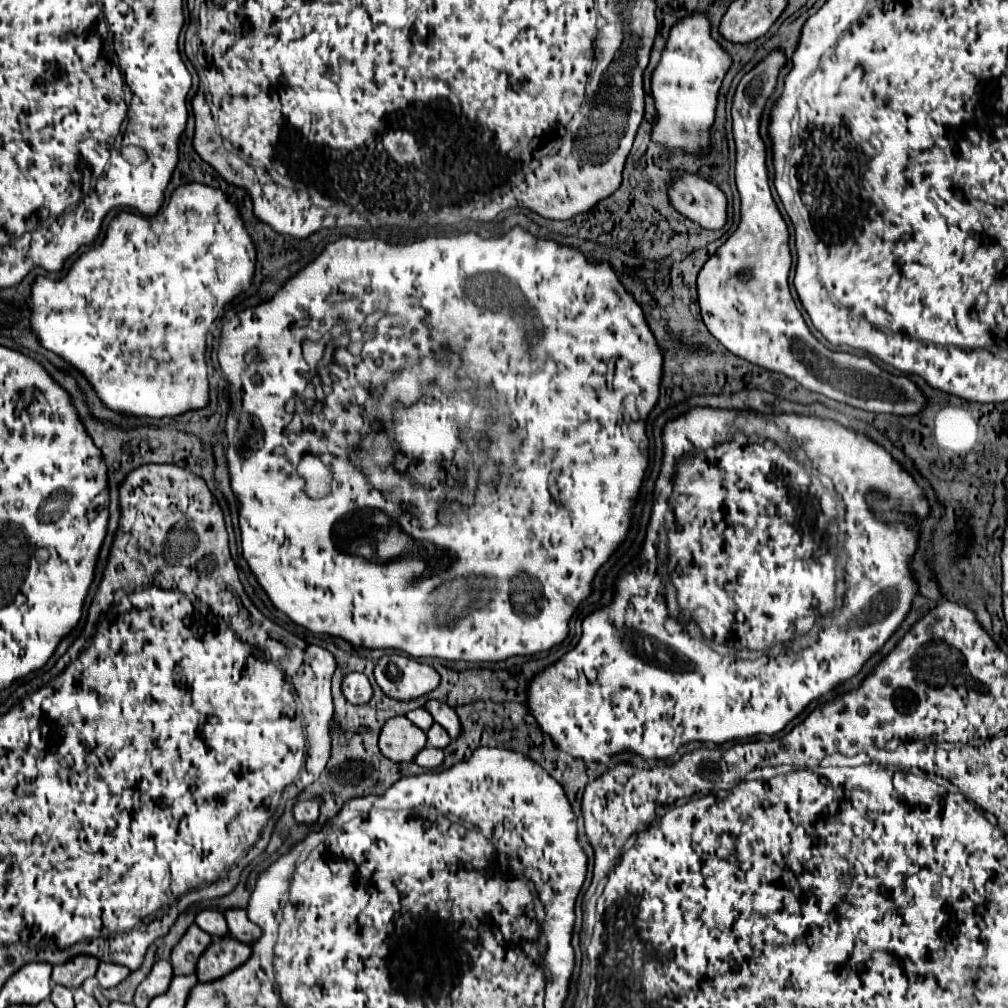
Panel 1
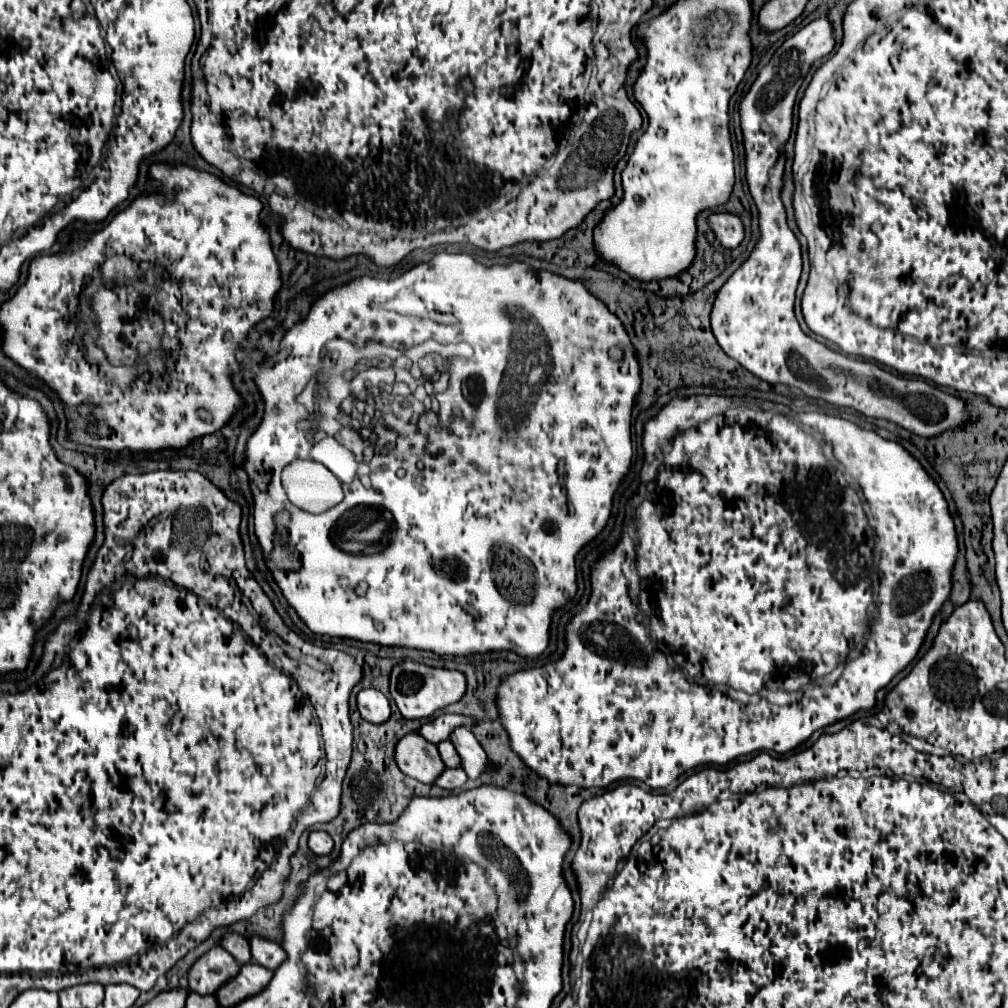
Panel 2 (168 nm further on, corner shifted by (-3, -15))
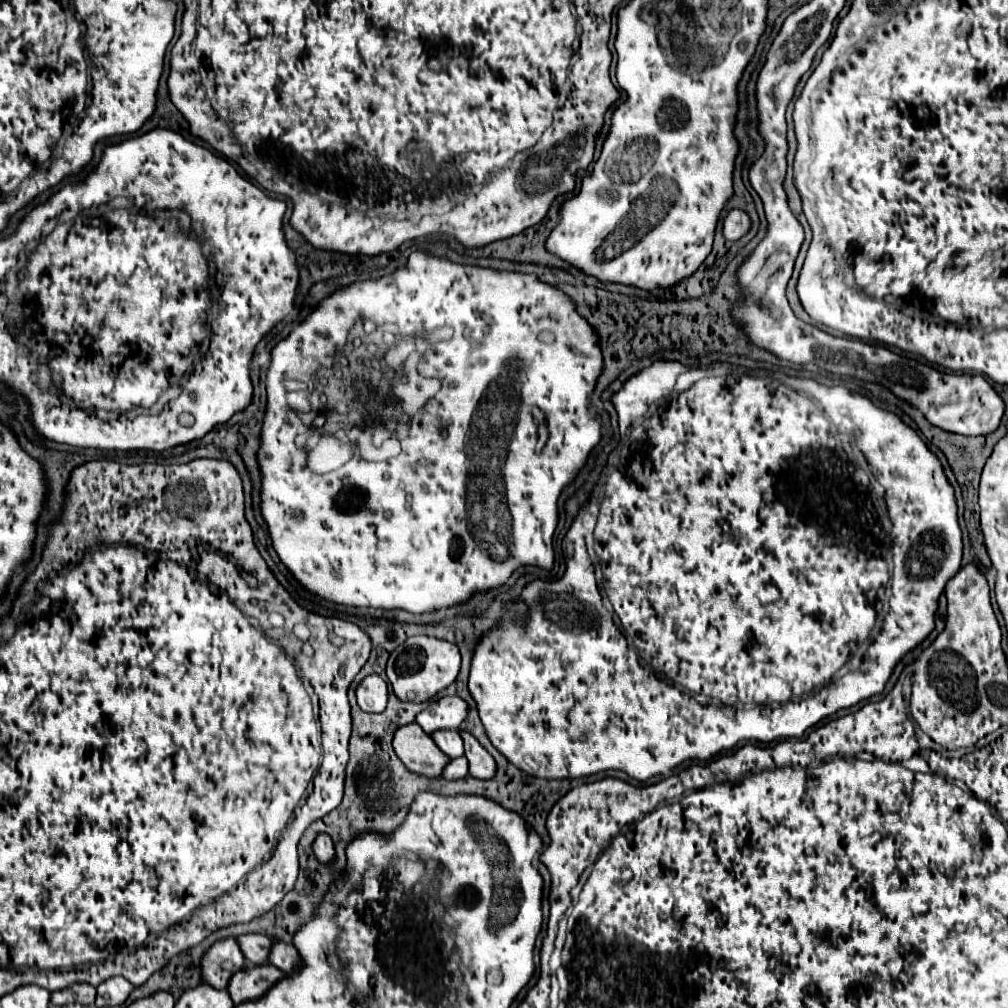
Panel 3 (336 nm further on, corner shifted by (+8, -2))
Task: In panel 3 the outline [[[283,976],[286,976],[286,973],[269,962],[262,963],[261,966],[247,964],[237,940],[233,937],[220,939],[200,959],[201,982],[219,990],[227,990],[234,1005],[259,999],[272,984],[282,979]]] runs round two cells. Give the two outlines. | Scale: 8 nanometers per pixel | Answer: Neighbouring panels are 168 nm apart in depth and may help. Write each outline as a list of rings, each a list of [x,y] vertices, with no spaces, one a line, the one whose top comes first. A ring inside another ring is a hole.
[[[233,937],[220,939],[200,959],[202,983],[219,990],[226,990],[227,982],[237,971],[244,970],[246,959]]]
[[[269,962],[261,966],[247,964],[244,970],[237,971],[227,982],[226,990],[234,1005],[245,1001],[259,999],[272,984],[286,976],[286,973]]]

